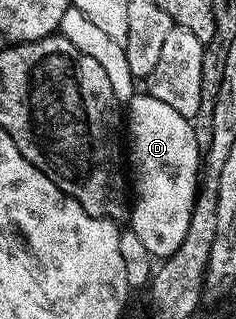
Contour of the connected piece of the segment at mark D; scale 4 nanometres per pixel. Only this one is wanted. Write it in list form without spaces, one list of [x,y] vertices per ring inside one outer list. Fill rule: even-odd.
[[[136,94],[125,108],[125,132],[131,135],[129,168],[135,171],[133,203],[129,208],[130,231],[141,238],[151,257],[172,256],[176,243],[189,230],[189,218],[201,184],[201,149],[192,121],[177,114],[173,106],[165,106],[161,98]]]

